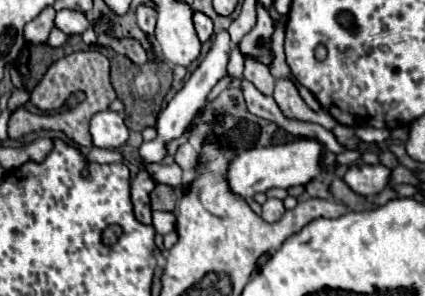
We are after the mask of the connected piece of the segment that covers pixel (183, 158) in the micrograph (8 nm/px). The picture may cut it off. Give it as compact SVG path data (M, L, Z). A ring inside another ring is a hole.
M182 145L178 147L178 151L174 153L174 161L184 169L196 169L196 161L198 161L198 155L182 155Z

